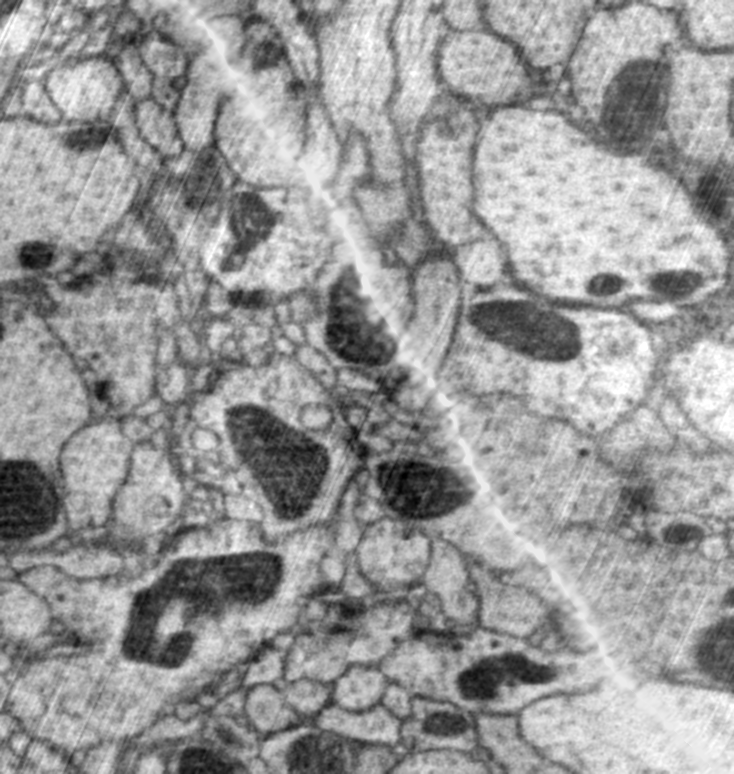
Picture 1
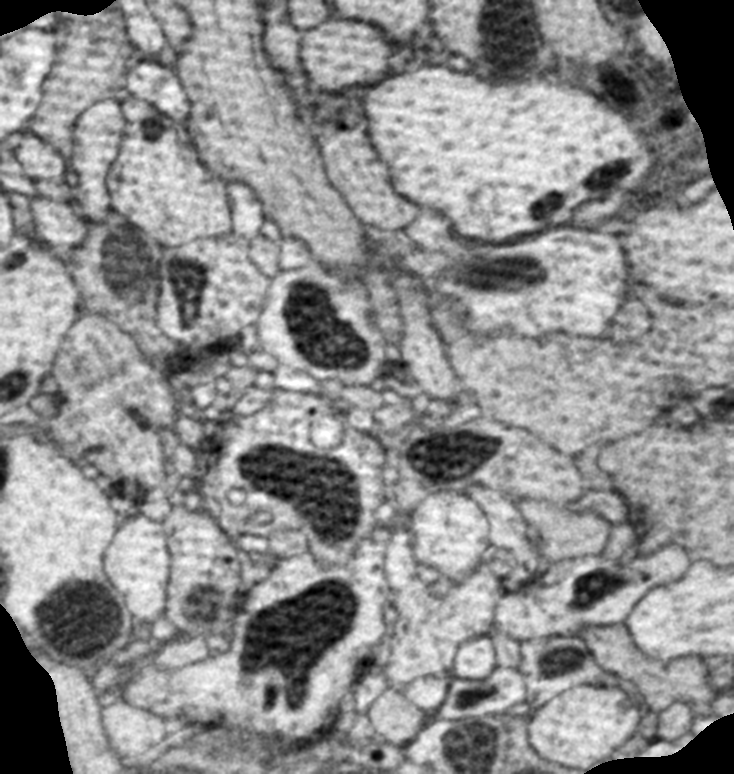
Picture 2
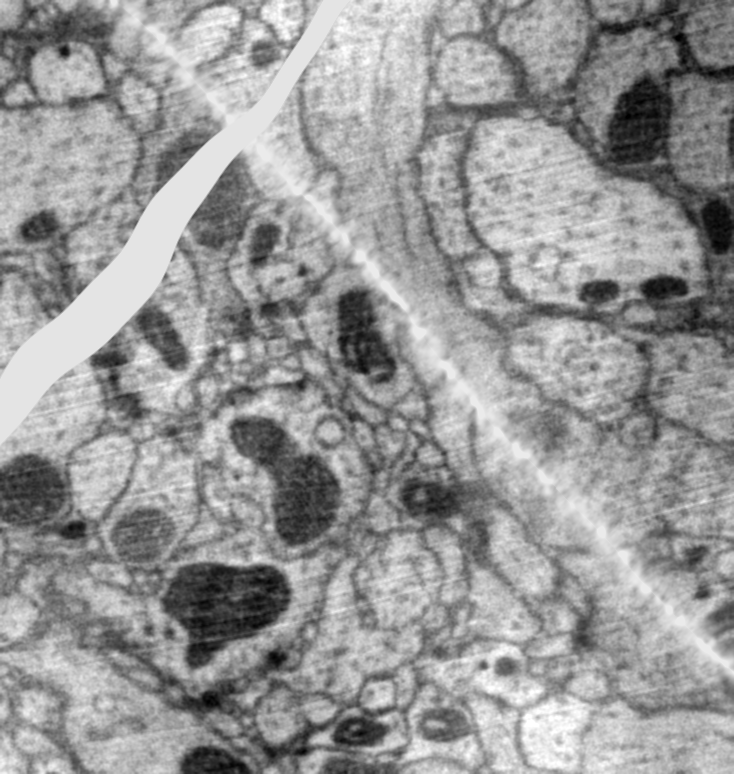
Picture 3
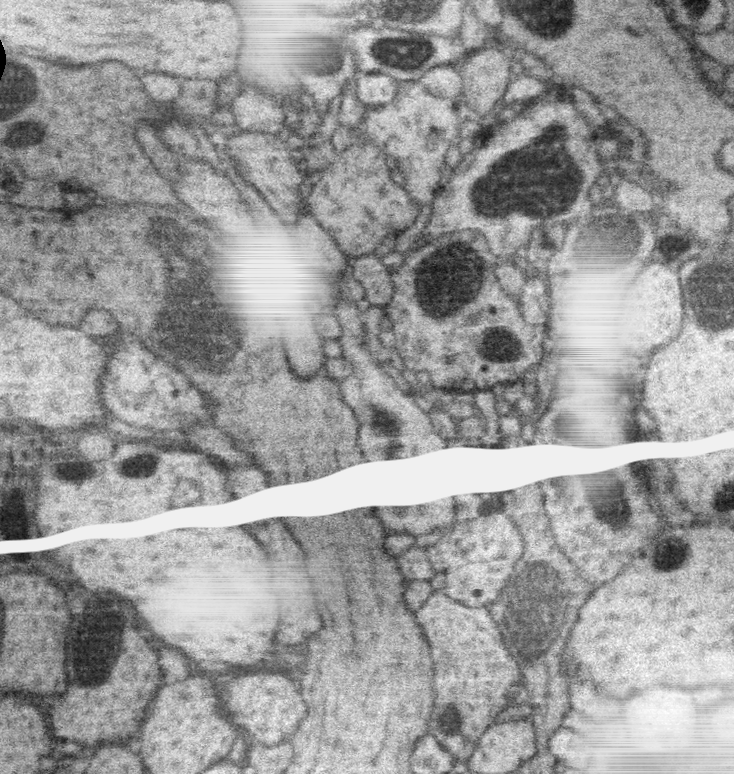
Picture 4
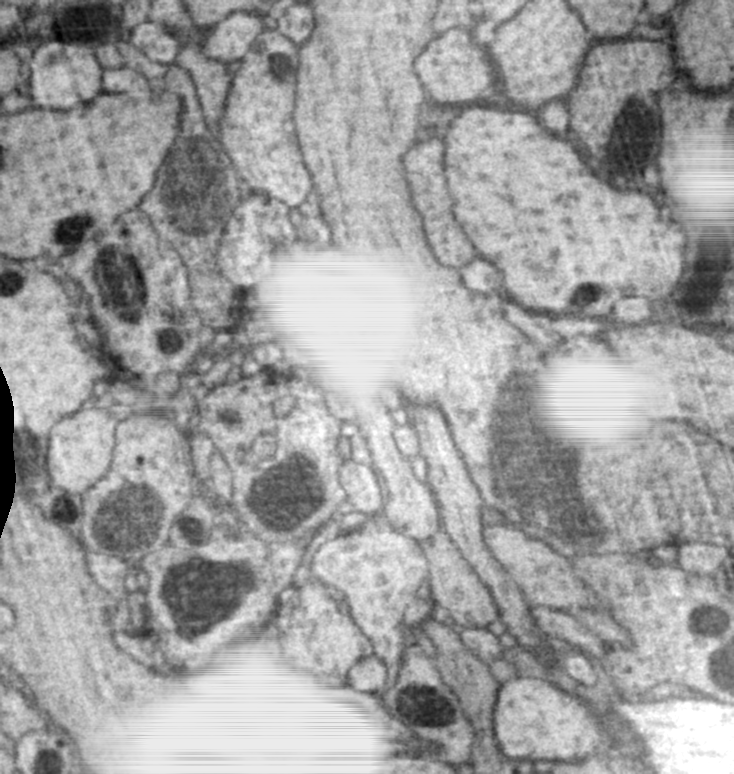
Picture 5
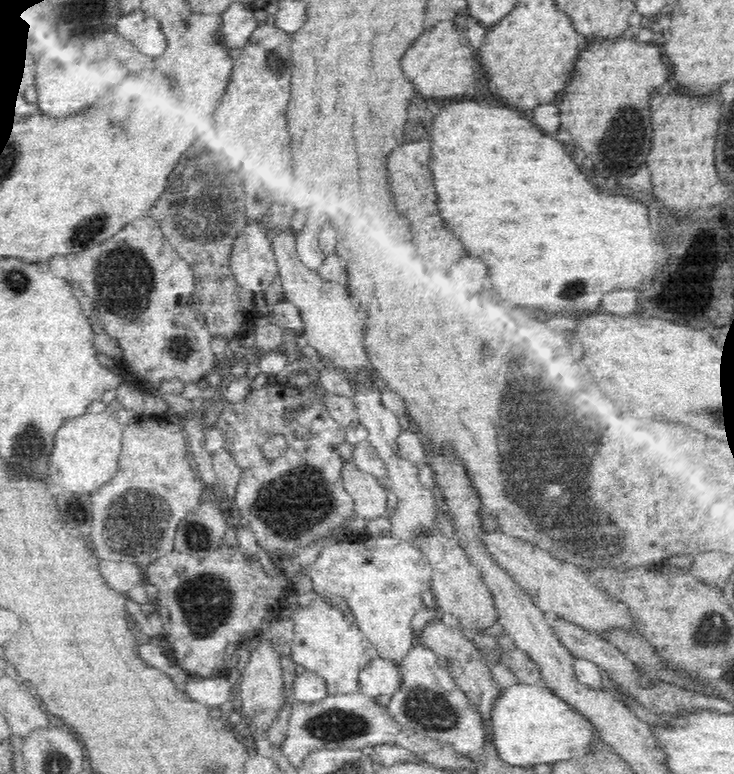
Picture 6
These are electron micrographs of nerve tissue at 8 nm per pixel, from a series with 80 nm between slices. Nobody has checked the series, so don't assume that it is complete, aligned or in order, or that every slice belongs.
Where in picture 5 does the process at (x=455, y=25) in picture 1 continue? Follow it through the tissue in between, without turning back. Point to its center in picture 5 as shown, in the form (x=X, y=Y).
(x=455, y=9)

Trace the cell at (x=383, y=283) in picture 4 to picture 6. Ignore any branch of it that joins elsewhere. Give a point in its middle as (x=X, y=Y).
(x=370, y=495)

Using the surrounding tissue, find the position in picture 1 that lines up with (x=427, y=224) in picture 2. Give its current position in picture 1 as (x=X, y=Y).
(x=483, y=255)

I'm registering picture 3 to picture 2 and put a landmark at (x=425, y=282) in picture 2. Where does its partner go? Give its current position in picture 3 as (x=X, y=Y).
(x=462, y=315)

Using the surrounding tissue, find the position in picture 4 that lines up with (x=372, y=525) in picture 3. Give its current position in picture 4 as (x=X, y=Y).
(x=383, y=263)

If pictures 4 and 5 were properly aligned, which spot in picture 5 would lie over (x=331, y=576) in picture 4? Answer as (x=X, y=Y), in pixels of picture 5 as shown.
(x=400, y=211)

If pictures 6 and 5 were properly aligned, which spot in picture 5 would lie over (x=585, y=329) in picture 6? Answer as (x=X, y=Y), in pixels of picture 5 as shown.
(x=593, y=334)

